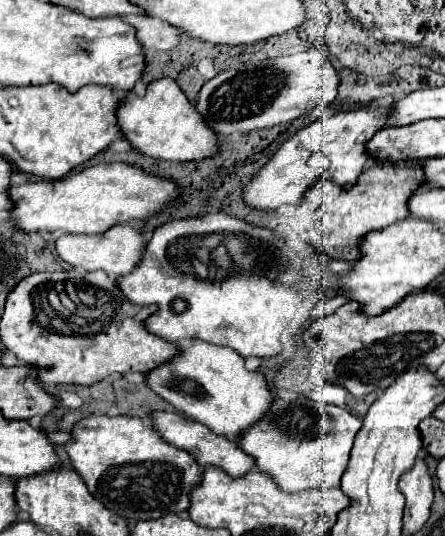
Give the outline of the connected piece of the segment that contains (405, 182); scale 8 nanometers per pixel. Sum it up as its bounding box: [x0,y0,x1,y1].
[303,164,423,260]

